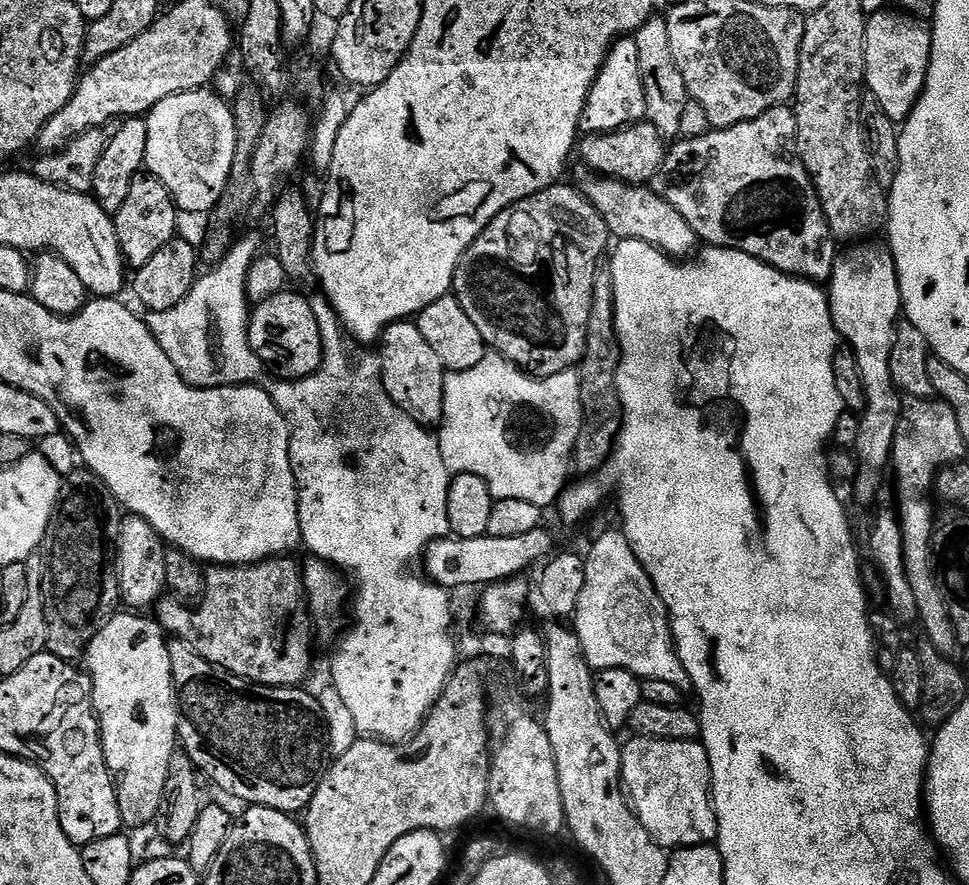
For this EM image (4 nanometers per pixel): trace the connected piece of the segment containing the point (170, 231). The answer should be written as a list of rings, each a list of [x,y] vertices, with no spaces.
[[[141,174],[134,178],[134,182],[130,182],[130,194],[126,194],[126,202],[122,202],[122,206],[114,213],[118,242],[129,269],[146,266],[146,262],[150,262],[150,258],[154,258],[162,246],[177,239],[176,216],[178,209],[172,201],[170,190],[166,190],[166,186],[162,186],[155,176]]]

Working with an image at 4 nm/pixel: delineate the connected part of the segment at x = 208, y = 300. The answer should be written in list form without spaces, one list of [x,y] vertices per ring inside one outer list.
[[[254,237],[240,239],[233,245],[231,251],[224,256],[222,263],[215,265],[208,273],[197,279],[196,285],[186,294],[182,302],[174,310],[148,312],[146,323],[154,334],[158,346],[174,362],[178,374],[187,384],[196,388],[235,388],[238,384],[256,384],[259,376],[266,372],[265,365],[261,364],[258,354],[248,341],[248,318],[250,315],[250,277],[252,263],[261,255],[262,249]]]

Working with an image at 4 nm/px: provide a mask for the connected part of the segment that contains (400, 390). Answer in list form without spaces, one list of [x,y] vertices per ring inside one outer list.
[[[400,320],[396,324],[391,324],[384,331],[382,345],[384,349],[379,349],[380,357],[380,380],[384,384],[386,394],[391,398],[392,404],[398,406],[414,422],[418,422],[423,428],[429,430],[439,429],[444,423],[444,377],[446,370],[442,366],[442,361],[438,359],[438,354],[426,343],[426,338],[422,338],[422,330],[411,320]]]

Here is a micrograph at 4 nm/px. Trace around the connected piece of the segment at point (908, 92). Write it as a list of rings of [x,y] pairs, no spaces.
[[[892,10],[876,12],[867,17],[867,21],[864,39],[864,79],[867,91],[879,102],[882,110],[886,110],[891,120],[903,122],[924,93],[932,57],[932,29],[925,21],[911,14],[897,14]]]

